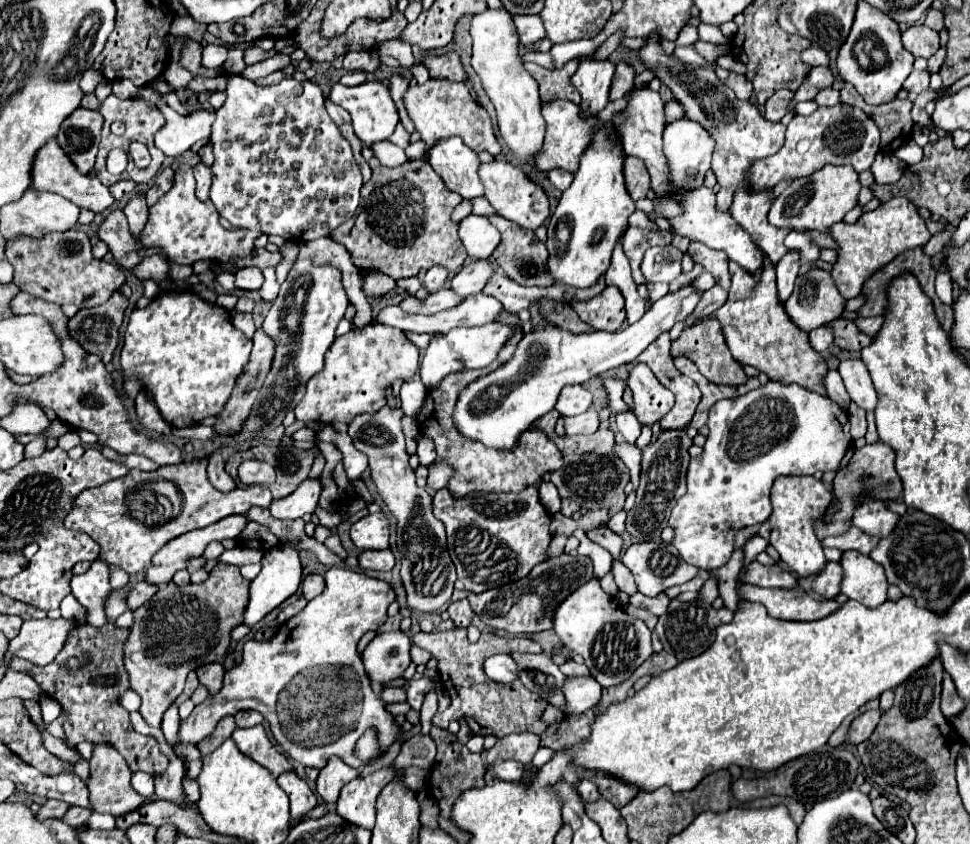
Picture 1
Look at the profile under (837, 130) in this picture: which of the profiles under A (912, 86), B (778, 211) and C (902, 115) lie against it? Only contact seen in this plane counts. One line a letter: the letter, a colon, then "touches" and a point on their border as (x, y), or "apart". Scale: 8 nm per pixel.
A: apart
B: touches (827, 165)
C: touches (863, 110)

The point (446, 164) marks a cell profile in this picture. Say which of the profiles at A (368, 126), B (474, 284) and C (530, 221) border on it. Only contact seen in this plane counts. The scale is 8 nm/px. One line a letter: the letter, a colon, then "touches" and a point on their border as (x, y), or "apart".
A: apart
B: apart
C: touches (480, 180)

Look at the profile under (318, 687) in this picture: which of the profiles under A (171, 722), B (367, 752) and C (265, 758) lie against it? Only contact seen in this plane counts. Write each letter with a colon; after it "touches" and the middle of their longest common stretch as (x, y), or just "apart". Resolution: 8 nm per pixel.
A: touches (178, 732)
B: touches (361, 738)
C: touches (277, 745)

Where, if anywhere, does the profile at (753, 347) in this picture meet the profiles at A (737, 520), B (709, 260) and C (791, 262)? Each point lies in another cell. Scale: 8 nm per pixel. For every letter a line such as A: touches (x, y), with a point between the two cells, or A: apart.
A: touches (801, 386)
B: touches (730, 275)
C: touches (776, 286)

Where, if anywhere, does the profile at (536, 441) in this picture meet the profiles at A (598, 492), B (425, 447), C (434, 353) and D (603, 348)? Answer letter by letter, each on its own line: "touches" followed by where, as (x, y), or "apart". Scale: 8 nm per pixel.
A: touches (560, 453)
B: touches (432, 443)
C: touches (485, 365)
D: touches (468, 386)

